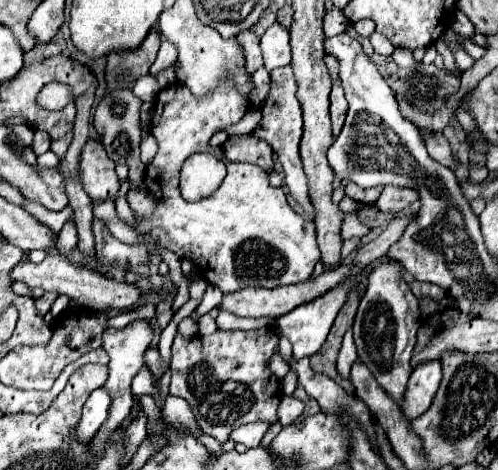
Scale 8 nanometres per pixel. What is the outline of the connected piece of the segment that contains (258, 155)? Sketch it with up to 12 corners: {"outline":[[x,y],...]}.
{"outline":[[254,134],[224,144],[230,162],[274,170],[272,148]]}

